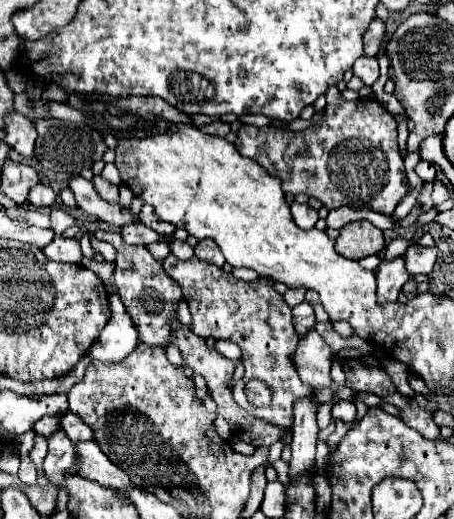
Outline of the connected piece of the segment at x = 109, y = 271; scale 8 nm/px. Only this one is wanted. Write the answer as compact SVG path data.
M81 258L81 262L79 262L83 268L89 268L89 270L93 270L103 282L109 282L111 280L111 276L113 276L113 264L111 262L103 262L103 264L99 264L99 262L95 262L95 260L89 260L89 258Z

